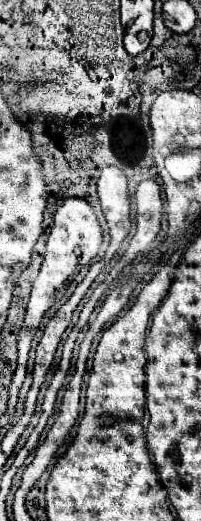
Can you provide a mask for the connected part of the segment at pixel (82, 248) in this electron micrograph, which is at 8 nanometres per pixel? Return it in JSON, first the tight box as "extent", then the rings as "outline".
{"extent":[24,197,102,331],"outline":[[[76,197],[66,199],[54,215],[54,225],[52,225],[52,231],[48,237],[44,263],[32,285],[32,293],[30,293],[30,301],[28,301],[28,317],[26,317],[24,327],[28,327],[30,331],[38,329],[38,323],[42,321],[42,311],[48,311],[54,305],[56,293],[64,289],[64,285],[78,271],[78,267],[88,265],[96,257],[100,243],[102,243],[102,231],[100,231],[100,225],[98,225],[98,219],[96,219],[92,207],[84,199],[76,199]]]}

